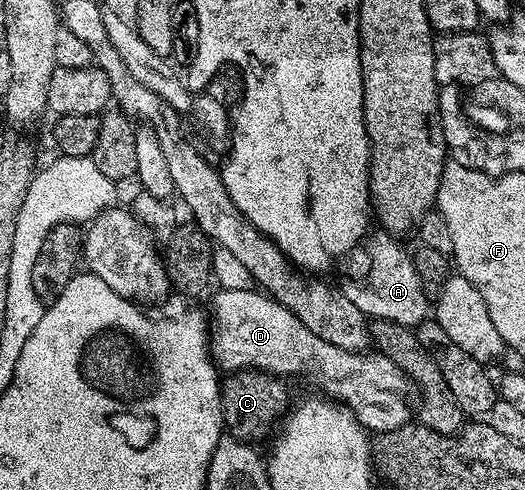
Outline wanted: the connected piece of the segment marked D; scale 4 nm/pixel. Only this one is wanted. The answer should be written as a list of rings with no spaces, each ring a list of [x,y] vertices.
[[[225,290],[217,291],[211,303],[211,338],[209,349],[212,359],[222,372],[250,369],[269,372],[271,375],[288,377],[287,375],[303,375],[315,381],[316,387],[328,398],[339,402],[350,409],[363,427],[371,433],[382,433],[401,428],[413,417],[413,407],[409,405],[409,397],[413,395],[413,384],[399,366],[391,358],[377,353],[365,353],[340,349],[331,345],[315,333],[304,327],[303,323],[289,308],[281,305],[270,295],[260,290]]]

